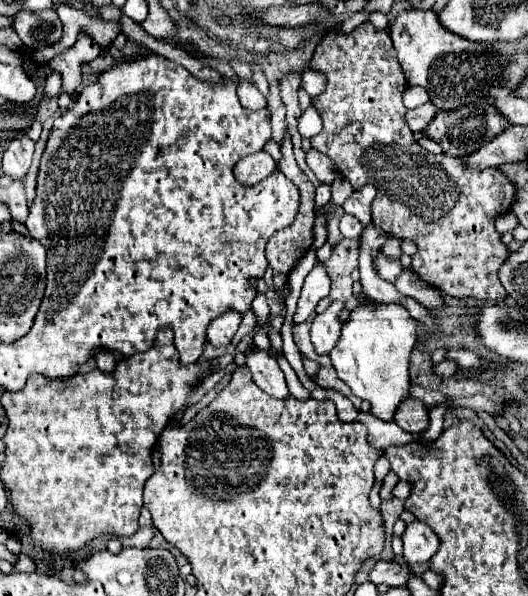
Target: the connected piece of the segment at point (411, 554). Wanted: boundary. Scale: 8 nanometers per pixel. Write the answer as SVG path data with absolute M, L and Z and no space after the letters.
M414 520L412 524L406 526L406 532L402 534L402 542L404 542L404 560L408 564L428 562L440 544L432 528L420 520Z

